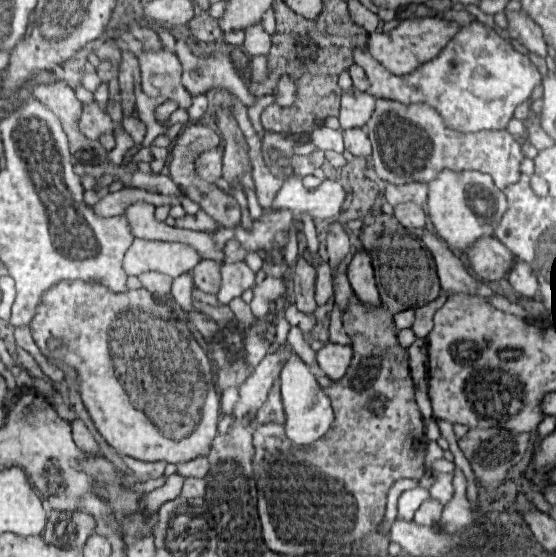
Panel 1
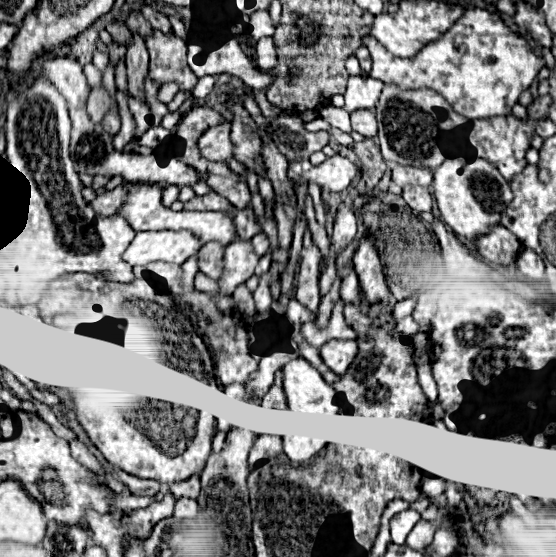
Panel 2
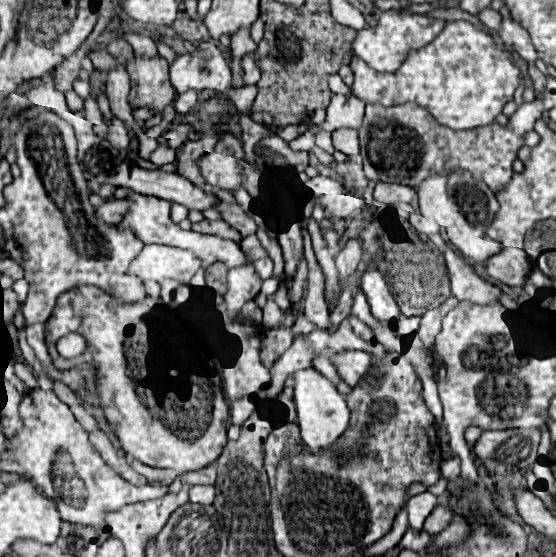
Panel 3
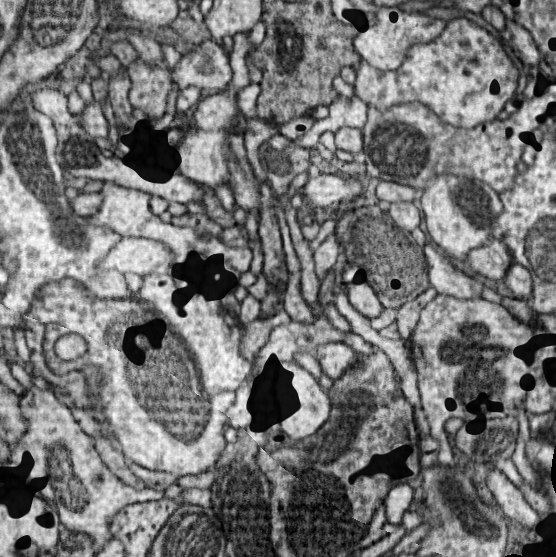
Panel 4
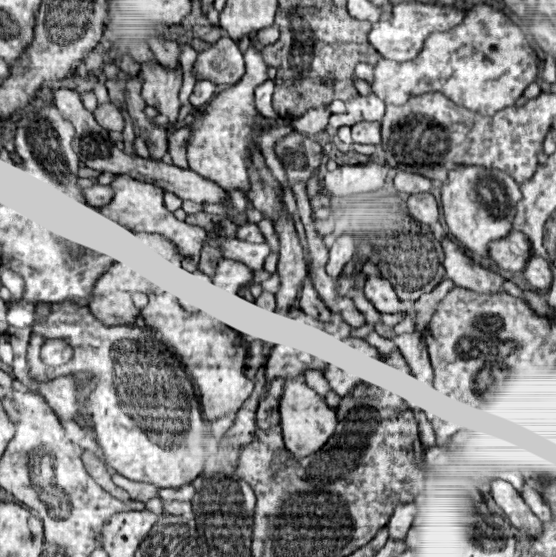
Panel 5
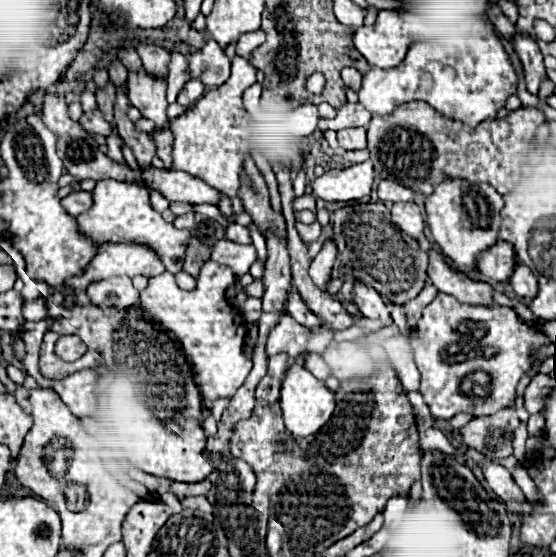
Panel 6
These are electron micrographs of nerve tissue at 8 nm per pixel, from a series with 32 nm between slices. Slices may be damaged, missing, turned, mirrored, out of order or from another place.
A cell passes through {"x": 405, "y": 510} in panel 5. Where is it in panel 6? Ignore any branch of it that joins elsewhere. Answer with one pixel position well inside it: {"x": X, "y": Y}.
{"x": 398, "y": 507}

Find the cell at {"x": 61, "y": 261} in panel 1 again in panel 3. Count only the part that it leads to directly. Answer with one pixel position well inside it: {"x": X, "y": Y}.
{"x": 51, "y": 228}

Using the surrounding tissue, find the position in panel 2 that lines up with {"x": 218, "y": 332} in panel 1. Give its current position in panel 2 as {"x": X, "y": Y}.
{"x": 221, "y": 324}

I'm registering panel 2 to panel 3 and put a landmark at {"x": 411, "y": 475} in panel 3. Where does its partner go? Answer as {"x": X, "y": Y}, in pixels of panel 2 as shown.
{"x": 392, "y": 492}

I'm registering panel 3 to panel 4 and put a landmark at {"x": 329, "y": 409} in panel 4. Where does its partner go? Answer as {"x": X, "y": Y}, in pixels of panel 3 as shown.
{"x": 351, "y": 417}

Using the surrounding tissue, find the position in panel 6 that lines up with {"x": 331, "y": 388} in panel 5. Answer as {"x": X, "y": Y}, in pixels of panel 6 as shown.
{"x": 328, "y": 371}

